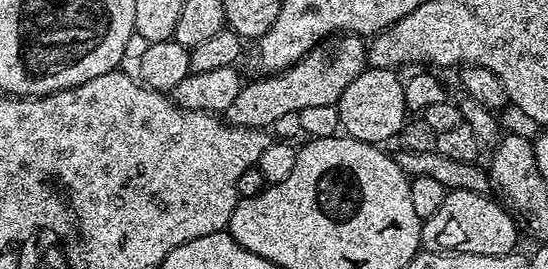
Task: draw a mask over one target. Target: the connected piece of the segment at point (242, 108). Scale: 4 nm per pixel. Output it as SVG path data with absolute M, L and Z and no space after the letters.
M332 34L326 40L310 48L303 59L283 72L264 75L264 80L244 83L241 94L229 106L225 119L238 128L270 129L277 118L306 110L309 106L338 105L345 86L357 78L369 64L369 48L364 37L350 34Z

